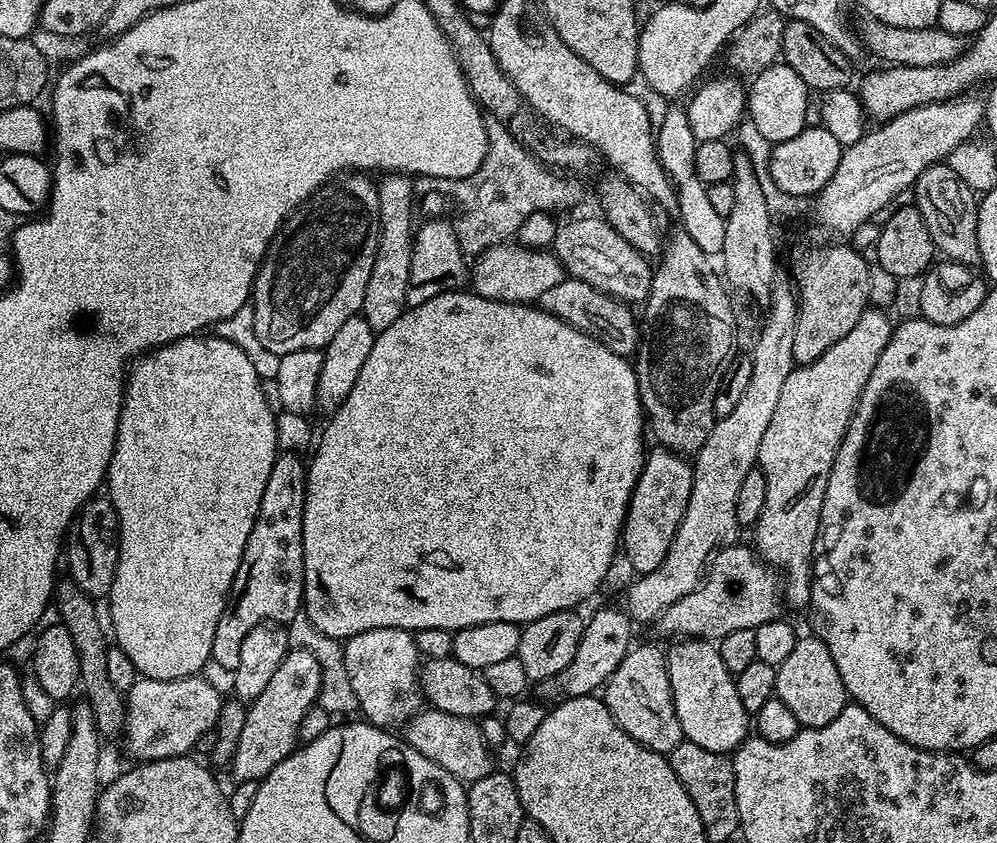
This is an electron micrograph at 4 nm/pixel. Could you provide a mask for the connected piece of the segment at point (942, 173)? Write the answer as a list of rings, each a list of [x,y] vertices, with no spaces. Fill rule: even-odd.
[[[948,162],[931,164],[917,178],[915,192],[915,207],[920,209],[932,235],[932,241],[936,244],[937,253],[949,260],[957,260],[959,264],[979,265],[977,193],[951,169]]]

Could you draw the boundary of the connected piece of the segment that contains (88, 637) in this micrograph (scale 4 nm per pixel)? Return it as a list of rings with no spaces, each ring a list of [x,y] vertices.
[[[70,578],[61,579],[55,585],[54,606],[60,615],[60,623],[66,626],[66,630],[70,630],[70,638],[74,638],[74,650],[78,650],[79,687],[82,689],[83,699],[87,700],[90,710],[94,710],[96,729],[100,731],[101,737],[108,738],[115,732],[116,735],[123,733],[126,696],[125,693],[114,690],[110,678],[106,678],[106,654],[110,647],[110,640],[106,635],[105,621],[103,624],[96,617],[96,604],[97,601],[85,594]]]

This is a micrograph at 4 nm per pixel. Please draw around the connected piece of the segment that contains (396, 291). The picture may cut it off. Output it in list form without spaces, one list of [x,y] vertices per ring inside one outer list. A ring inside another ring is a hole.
[[[389,172],[379,177],[376,184],[378,212],[380,213],[380,233],[378,250],[374,254],[374,270],[370,270],[370,282],[366,282],[366,298],[362,314],[366,322],[377,332],[386,330],[409,307],[408,290],[410,282],[410,258],[414,239],[412,224],[412,180],[403,172]]]

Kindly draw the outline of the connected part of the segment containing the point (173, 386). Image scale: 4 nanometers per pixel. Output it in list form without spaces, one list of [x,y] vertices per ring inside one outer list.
[[[183,336],[173,344],[161,344],[159,348],[141,355],[133,364],[136,365],[133,368],[131,365],[126,372],[116,445],[106,477],[106,492],[108,488],[107,495],[120,519],[120,557],[112,588],[106,597],[108,612],[112,615],[110,632],[114,640],[116,635],[115,643],[128,655],[130,662],[134,662],[141,677],[149,680],[177,680],[183,676],[197,675],[203,664],[212,659],[214,629],[218,627],[218,618],[222,618],[222,610],[228,604],[228,592],[232,589],[234,574],[238,574],[238,562],[242,562],[246,538],[250,538],[250,530],[256,521],[262,502],[262,490],[266,490],[266,478],[270,478],[270,470],[278,455],[278,416],[275,411],[272,413],[272,408],[264,397],[265,385],[254,366],[250,366],[250,358],[237,344],[223,340],[221,336]]]

